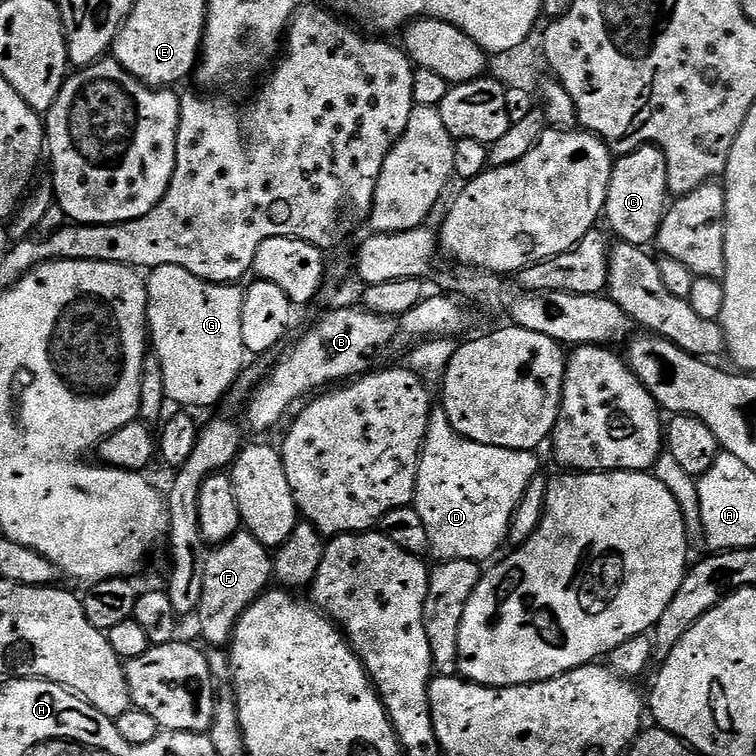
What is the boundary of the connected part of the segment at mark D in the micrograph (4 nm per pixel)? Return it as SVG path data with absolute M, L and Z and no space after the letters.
M433 407L432 415L428 417L424 448L420 451L414 507L418 518L422 518L422 523L426 525L426 534L430 534L430 552L433 557L437 556L437 561L491 561L491 556L500 547L505 547L514 510L518 502L522 502L526 486L530 486L532 479L541 471L540 460L536 455L535 451L523 452L474 442L454 430L443 407Z

